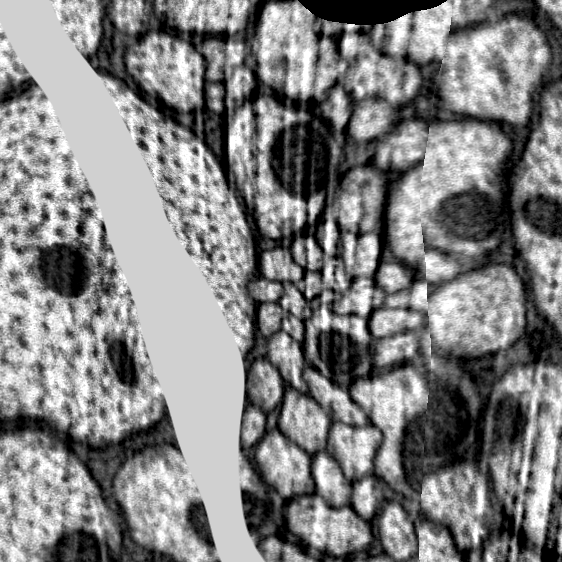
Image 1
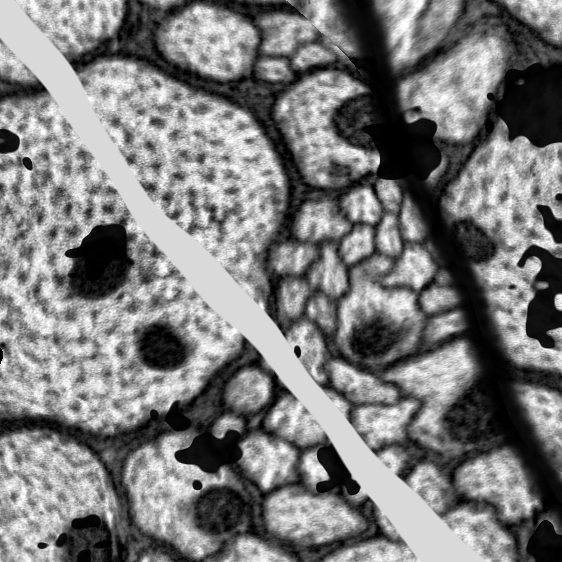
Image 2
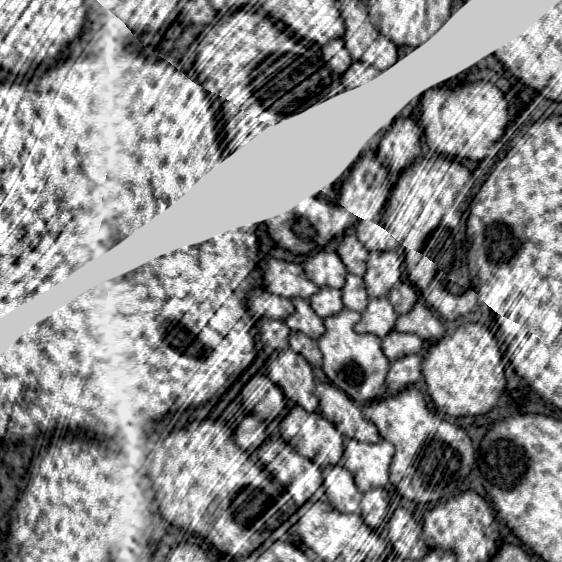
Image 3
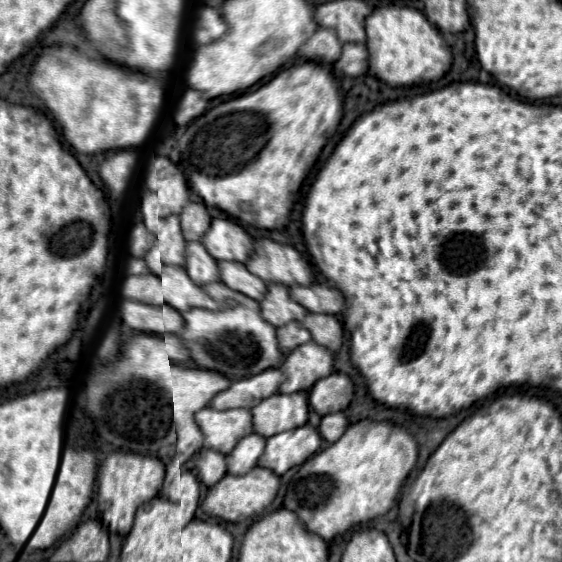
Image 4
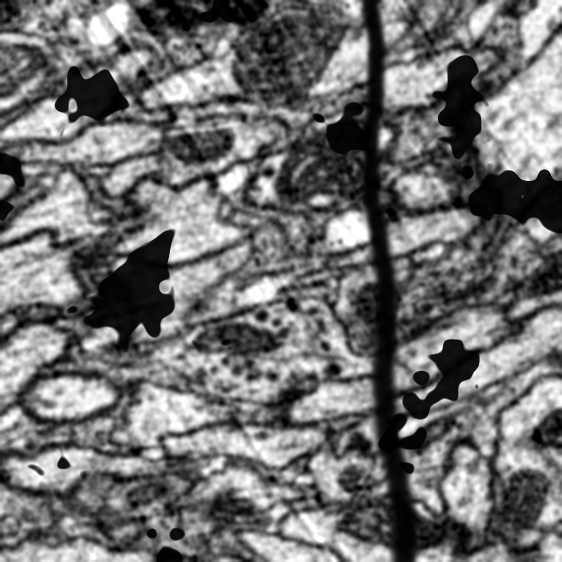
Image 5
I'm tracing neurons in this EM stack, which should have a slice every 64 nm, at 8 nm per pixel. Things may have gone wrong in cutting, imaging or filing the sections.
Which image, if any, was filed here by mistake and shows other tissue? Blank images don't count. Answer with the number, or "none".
5

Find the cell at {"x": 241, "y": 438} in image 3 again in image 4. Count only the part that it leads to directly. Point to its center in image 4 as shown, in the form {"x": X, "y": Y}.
{"x": 332, "y": 425}

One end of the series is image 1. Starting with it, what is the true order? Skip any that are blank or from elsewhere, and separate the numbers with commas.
1, 4, 2, 3

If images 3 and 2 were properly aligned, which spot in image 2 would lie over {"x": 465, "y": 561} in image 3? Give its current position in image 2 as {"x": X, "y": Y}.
{"x": 506, "y": 517}

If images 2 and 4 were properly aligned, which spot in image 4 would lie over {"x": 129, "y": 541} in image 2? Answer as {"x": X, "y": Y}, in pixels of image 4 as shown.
{"x": 398, "y": 525}

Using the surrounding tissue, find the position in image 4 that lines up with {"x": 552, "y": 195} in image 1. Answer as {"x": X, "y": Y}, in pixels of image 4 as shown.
{"x": 65, "y": 216}

